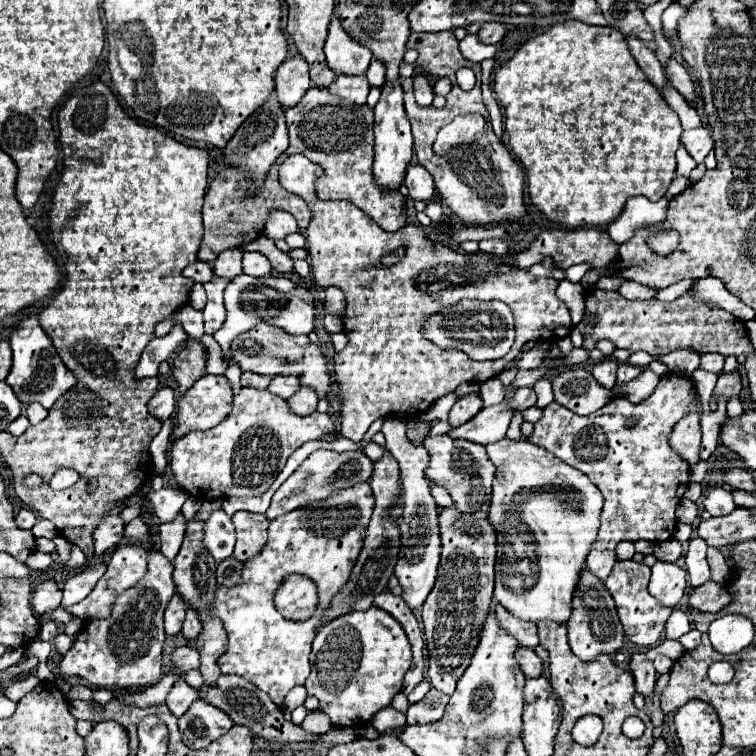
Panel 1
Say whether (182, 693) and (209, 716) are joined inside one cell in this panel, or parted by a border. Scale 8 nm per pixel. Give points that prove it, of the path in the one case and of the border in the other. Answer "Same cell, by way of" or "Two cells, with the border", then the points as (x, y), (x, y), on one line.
Two cells, with the border (177, 718), (182, 717), (190, 708), (190, 705), (199, 698)

